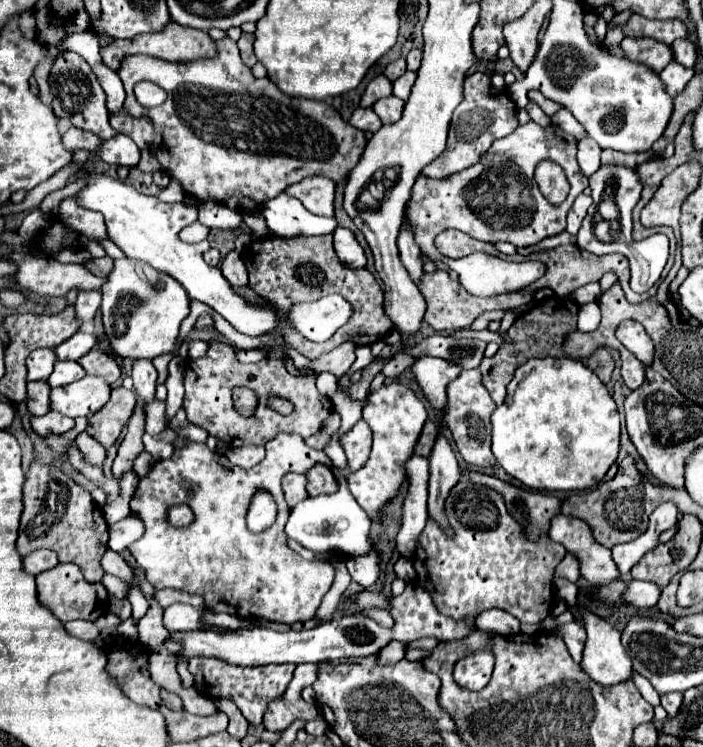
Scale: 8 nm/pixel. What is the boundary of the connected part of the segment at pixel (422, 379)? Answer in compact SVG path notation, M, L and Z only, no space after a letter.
M414 357L412 373L416 375L416 381L432 405L432 411L436 415L436 423L440 427L446 427L444 413L446 413L446 387L460 375L460 367L454 367L452 363L446 363L444 359L434 357Z

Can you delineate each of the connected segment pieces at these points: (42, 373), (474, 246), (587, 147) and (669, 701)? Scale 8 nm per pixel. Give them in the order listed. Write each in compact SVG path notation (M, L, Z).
M36 349L28 355L26 367L28 367L28 381L38 381L38 379L48 379L52 373L56 357L52 349Z
M458 229L442 231L434 239L434 243L442 255L450 255L450 257L464 257L473 251L484 251L490 255L501 257L501 253L492 243L472 239L472 237L468 237L468 233L460 233Z
M586 135L584 139L578 141L577 161L580 163L584 175L592 175L594 171L598 171L598 167L600 167L600 147L590 135Z
M670 693L662 697L662 707L668 713L668 719L674 719L678 715L678 709L682 705L682 693Z

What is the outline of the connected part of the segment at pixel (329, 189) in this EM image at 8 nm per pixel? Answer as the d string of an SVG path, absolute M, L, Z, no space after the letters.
M310 177L310 179L304 179L300 183L294 183L290 187L284 189L286 195L292 195L296 199L302 201L302 205L310 211L310 213L318 213L318 215L324 215L324 217L334 217L334 183L326 177Z

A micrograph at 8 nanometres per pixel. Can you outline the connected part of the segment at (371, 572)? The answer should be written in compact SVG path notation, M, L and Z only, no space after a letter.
M370 553L370 555L364 555L364 557L358 557L358 559L350 559L348 563L348 571L352 575L352 579L362 585L364 589L368 589L376 579L378 579L378 553Z

